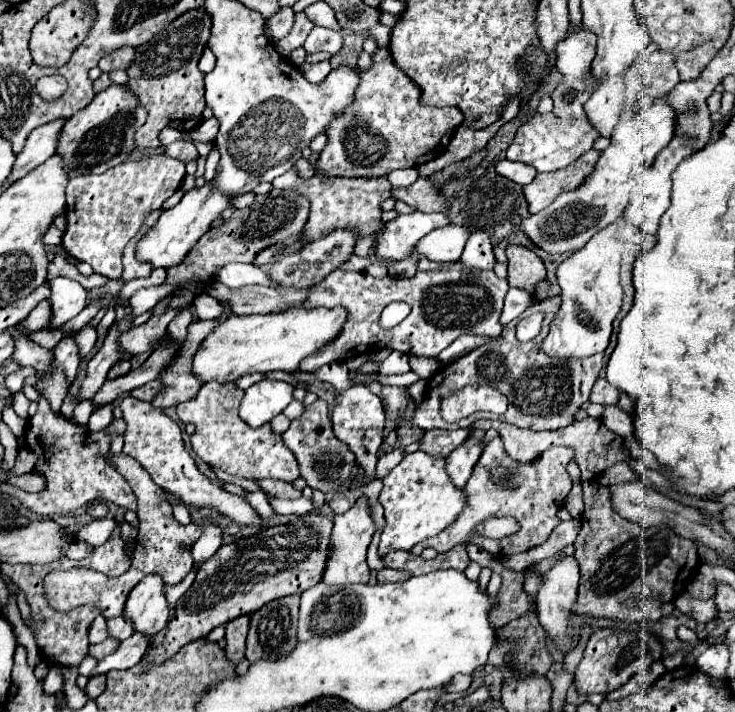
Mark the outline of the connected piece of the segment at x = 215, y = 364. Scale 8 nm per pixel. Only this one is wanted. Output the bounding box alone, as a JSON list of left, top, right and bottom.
[192,307,346,383]

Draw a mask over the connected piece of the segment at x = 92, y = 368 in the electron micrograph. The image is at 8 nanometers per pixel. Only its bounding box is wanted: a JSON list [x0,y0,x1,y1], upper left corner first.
[76,319,130,403]

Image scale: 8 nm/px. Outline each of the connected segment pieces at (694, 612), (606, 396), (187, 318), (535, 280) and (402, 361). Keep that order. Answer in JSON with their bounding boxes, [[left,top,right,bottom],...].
[[674,593,718,623],[590,379,620,405],[168,308,193,341],[506,245,546,293],[378,351,410,375]]

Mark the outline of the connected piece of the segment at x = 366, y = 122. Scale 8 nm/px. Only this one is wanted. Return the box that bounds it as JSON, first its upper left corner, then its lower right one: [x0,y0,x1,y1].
[318,47,462,177]

